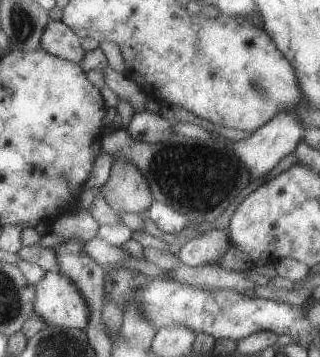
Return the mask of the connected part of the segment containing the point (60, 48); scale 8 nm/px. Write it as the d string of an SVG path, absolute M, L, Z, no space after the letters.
M51 19L42 37L42 48L60 58L82 64L85 57L83 38L63 19Z

